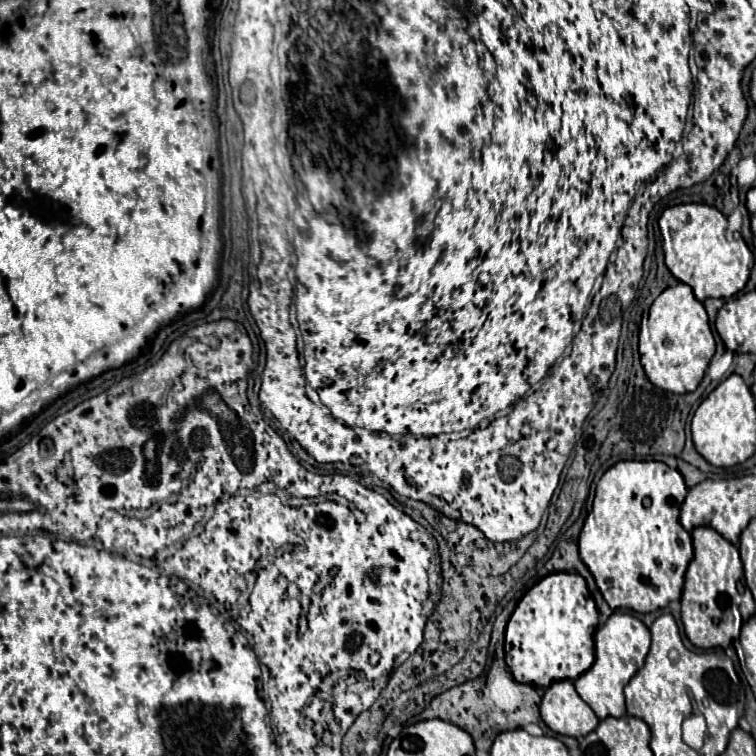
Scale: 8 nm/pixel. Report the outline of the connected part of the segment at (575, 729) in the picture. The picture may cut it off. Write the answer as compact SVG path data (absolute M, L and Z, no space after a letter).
M571 680L551 684L541 700L541 718L557 734L581 738L599 724L595 712L579 698Z

